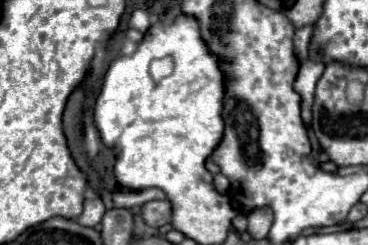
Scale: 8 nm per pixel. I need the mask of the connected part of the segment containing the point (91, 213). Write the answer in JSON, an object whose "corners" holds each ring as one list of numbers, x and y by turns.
{"corners":[[96,198,96,200,86,200,86,202,84,202,84,212,80,214,78,222,80,222,82,226,94,228,94,226,100,224,104,212,106,212,106,208,104,208,104,204,102,204,100,198]]}

